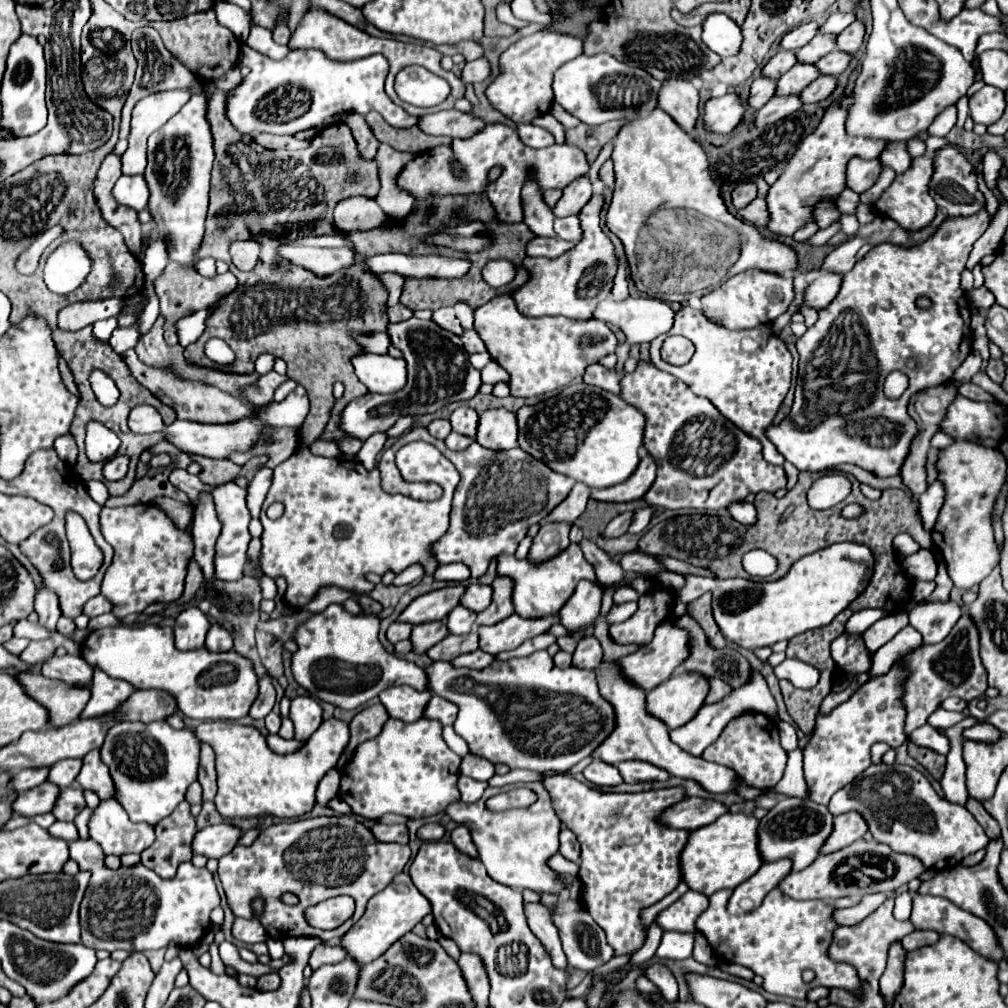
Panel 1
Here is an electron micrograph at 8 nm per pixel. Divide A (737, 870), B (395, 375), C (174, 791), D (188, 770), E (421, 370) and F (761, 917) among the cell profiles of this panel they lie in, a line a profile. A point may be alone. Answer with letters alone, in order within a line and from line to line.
A
B
C D
E
F

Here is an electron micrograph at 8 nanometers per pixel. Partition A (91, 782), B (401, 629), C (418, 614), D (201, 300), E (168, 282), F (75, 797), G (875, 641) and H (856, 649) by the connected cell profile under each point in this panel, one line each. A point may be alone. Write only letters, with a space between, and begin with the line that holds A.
A
B
C
D E
F
G
H

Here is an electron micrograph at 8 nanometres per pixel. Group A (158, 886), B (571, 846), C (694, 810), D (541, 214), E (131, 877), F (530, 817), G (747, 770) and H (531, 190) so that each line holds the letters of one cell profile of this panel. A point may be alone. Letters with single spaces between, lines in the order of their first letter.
A E
B
C
D H
F
G

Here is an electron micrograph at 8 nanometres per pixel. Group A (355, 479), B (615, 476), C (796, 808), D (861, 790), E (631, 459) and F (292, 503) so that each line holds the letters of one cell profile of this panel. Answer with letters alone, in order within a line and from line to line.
A F
B E
C
D

